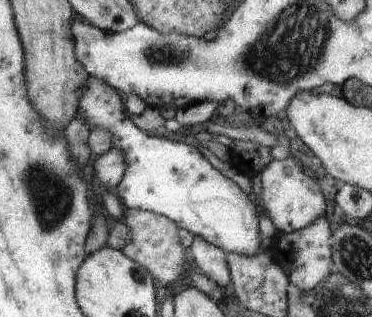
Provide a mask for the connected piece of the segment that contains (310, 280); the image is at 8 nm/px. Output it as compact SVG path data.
M324 213L306 228L291 233L276 233L276 243L272 249L275 261L288 277L288 283L301 291L315 289L321 281L336 271L332 265L332 247L327 242L332 237L329 221Z

